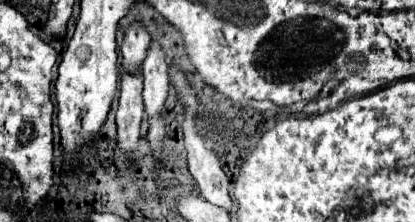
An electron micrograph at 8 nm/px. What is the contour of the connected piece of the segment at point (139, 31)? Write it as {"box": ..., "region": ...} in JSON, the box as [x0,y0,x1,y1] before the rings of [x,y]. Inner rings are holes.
{"box":[120,22,150,74],"region":[[[140,22],[132,24],[126,30],[124,42],[120,46],[120,50],[122,50],[122,68],[130,74],[140,72],[142,62],[144,62],[146,52],[148,52],[148,46],[150,46],[150,36],[146,34],[144,26]]]}

